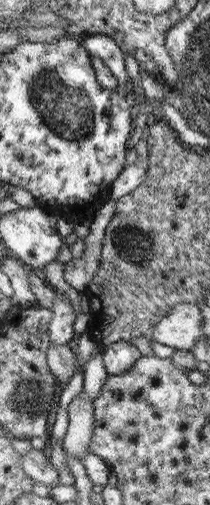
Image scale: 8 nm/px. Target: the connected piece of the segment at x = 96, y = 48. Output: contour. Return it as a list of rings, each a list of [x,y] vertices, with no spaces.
[[[84,34],[81,37],[83,46],[89,49],[92,56],[99,56],[114,74],[121,81],[121,89],[125,93],[131,93],[133,90],[131,76],[127,72],[127,64],[125,64],[125,51],[123,48],[111,38],[111,35],[91,35]]]

